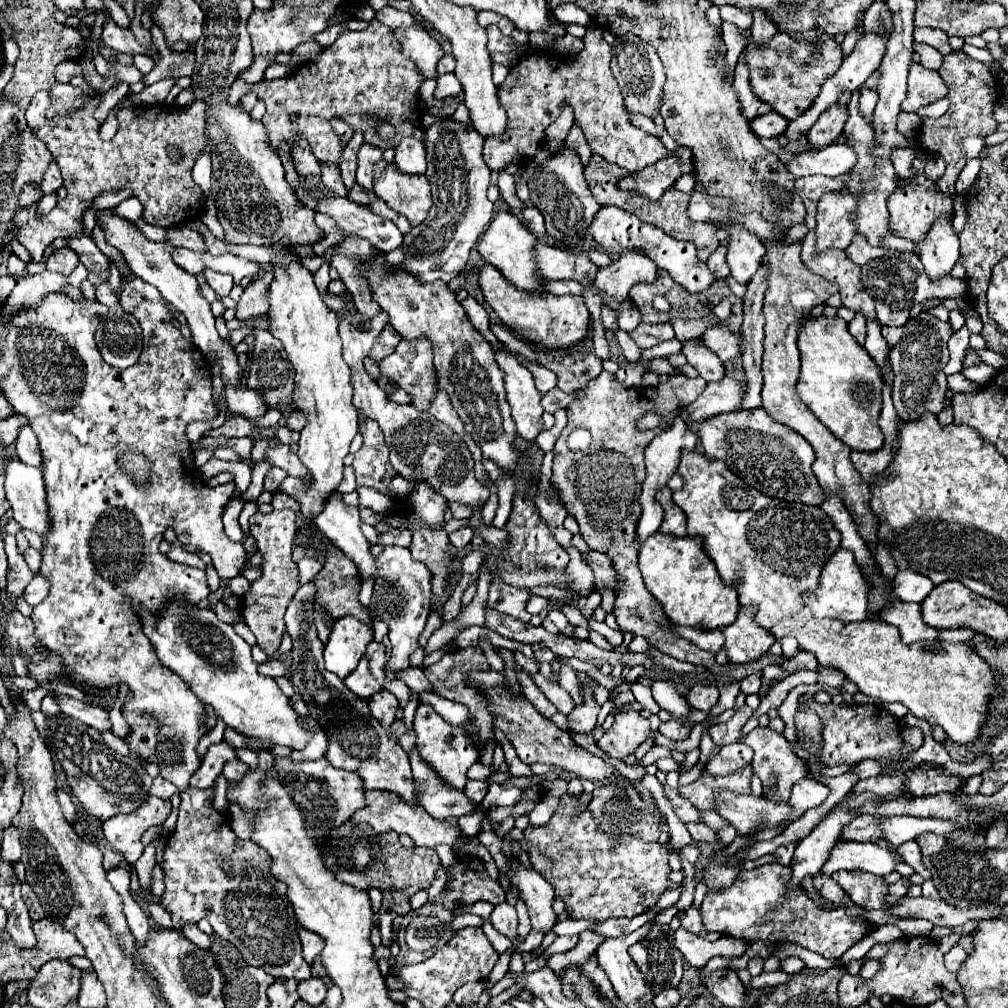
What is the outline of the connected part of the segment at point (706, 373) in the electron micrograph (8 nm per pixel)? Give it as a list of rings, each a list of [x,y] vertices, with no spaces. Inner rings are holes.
[[[694,337],[682,343],[682,353],[686,355],[688,363],[692,367],[698,369],[698,373],[706,379],[706,381],[720,381],[724,377],[724,365],[718,357],[714,357],[714,353],[710,353],[710,349],[706,349],[706,345],[702,345],[702,337]]]

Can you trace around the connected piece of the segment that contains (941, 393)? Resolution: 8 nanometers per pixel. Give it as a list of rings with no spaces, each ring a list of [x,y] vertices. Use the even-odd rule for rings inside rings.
[[[926,311],[918,313],[916,317],[910,317],[906,327],[908,331],[902,337],[902,341],[890,349],[890,363],[896,375],[892,385],[892,401],[898,417],[904,423],[916,421],[926,411],[938,415],[944,409],[946,391],[948,391],[948,383],[946,383],[948,375],[944,373],[944,367],[948,363],[946,343],[952,335],[950,323],[942,323]]]

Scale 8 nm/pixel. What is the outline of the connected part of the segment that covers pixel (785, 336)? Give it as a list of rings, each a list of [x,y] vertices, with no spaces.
[[[770,241],[766,247],[766,261],[770,267],[768,291],[764,297],[764,317],[766,317],[766,337],[764,337],[764,361],[762,361],[762,407],[780,423],[788,425],[796,433],[800,433],[814,449],[816,461],[812,463],[812,471],[820,481],[820,487],[828,493],[836,493],[854,521],[858,523],[858,531],[864,541],[872,547],[876,543],[876,517],[870,509],[870,485],[862,481],[858,471],[850,461],[850,447],[842,441],[834,441],[834,435],[818,421],[818,417],[798,399],[796,381],[800,373],[800,351],[798,351],[798,333],[800,323],[810,315],[816,305],[824,305],[830,295],[838,293],[838,285],[828,283],[826,279],[810,273],[800,259],[800,245],[780,245],[778,241]]]

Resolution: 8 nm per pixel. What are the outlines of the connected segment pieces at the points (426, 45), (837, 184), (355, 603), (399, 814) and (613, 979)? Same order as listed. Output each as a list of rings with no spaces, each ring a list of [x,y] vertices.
[[[420,25],[394,29],[394,37],[404,45],[404,55],[410,57],[426,79],[436,79],[436,63],[442,59],[442,47]]]
[[[848,173],[846,175],[838,175],[838,177],[808,177],[808,179],[796,179],[796,189],[798,195],[804,201],[804,207],[810,207],[810,213],[806,213],[806,227],[810,229],[814,225],[814,215],[812,207],[816,207],[818,199],[834,189],[842,189],[846,187],[848,181]]]
[[[328,543],[328,553],[326,553],[326,563],[324,567],[314,575],[314,585],[316,585],[316,601],[334,619],[352,615],[368,625],[372,625],[372,619],[366,611],[366,607],[358,601],[360,593],[360,575],[356,565],[344,557],[340,549],[334,549],[334,545]]]
[[[366,791],[366,807],[360,809],[358,813],[352,815],[354,823],[368,823],[372,825],[372,829],[380,835],[386,831],[396,831],[400,835],[410,835],[412,841],[418,847],[430,847],[436,849],[438,845],[448,845],[454,855],[460,861],[466,861],[470,865],[470,869],[480,869],[484,867],[484,861],[478,855],[472,855],[470,851],[466,851],[464,847],[460,847],[456,841],[462,839],[464,843],[470,843],[474,837],[462,837],[462,831],[458,827],[458,821],[436,821],[434,817],[430,817],[420,805],[410,805],[406,801],[402,801],[398,795],[394,793],[386,793],[386,791]]]
[[[650,923],[642,925],[638,931],[630,935],[622,935],[616,939],[606,937],[594,953],[598,965],[606,971],[616,995],[626,1003],[634,999],[642,999],[644,1003],[652,1005],[652,997],[650,997],[652,993],[646,981],[642,981],[642,973],[638,965],[634,965],[634,961],[628,955],[628,947],[638,943],[642,937],[646,937],[648,929],[650,929]]]

